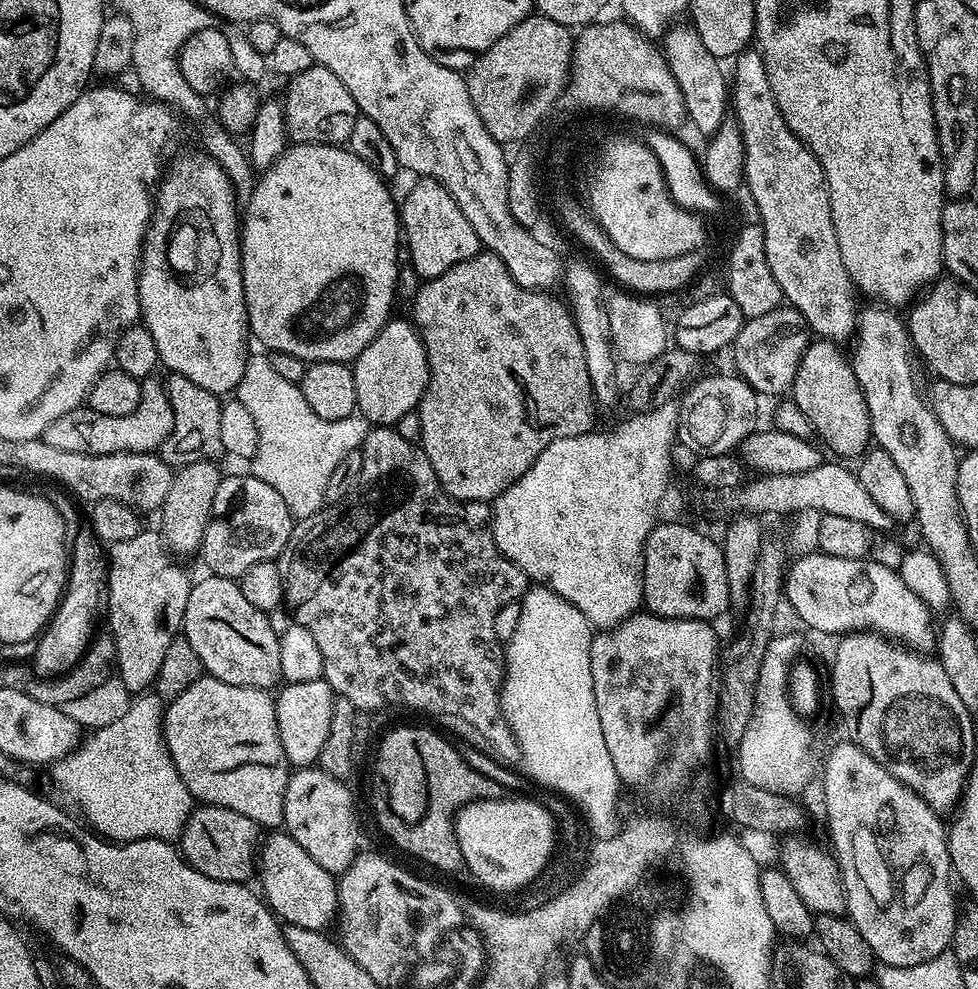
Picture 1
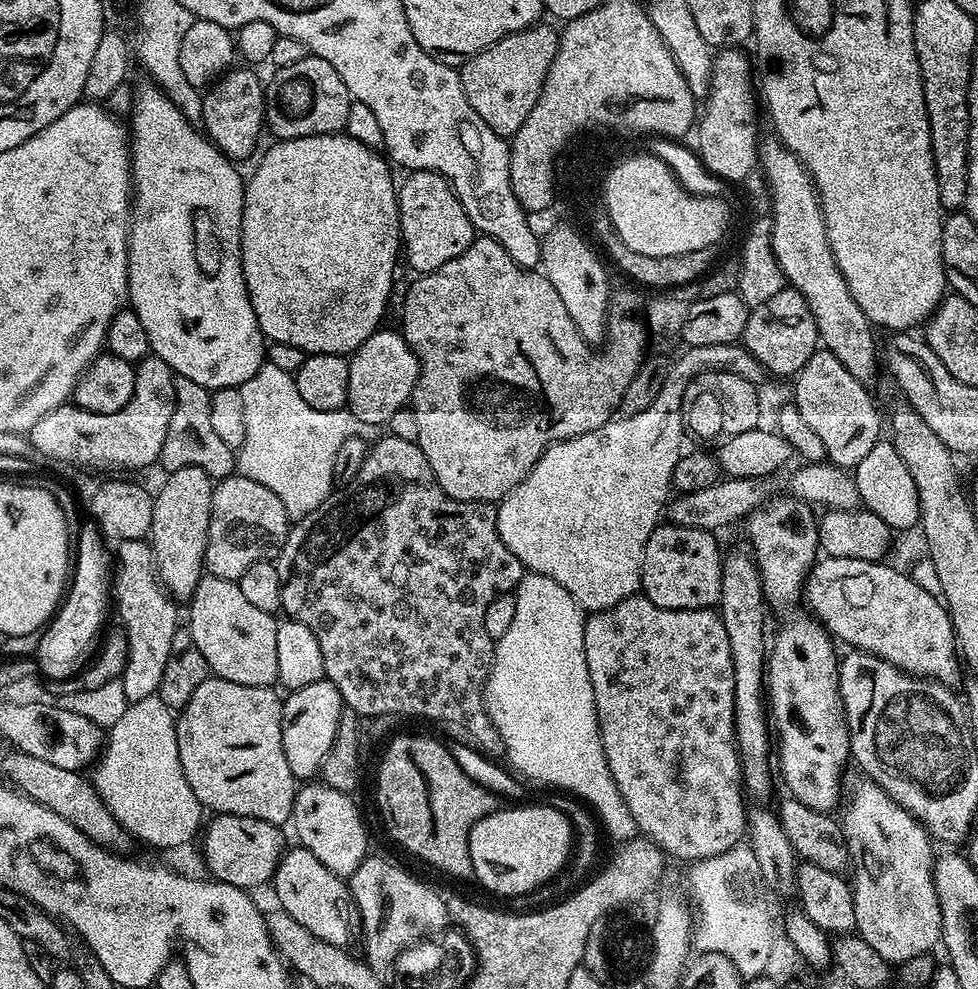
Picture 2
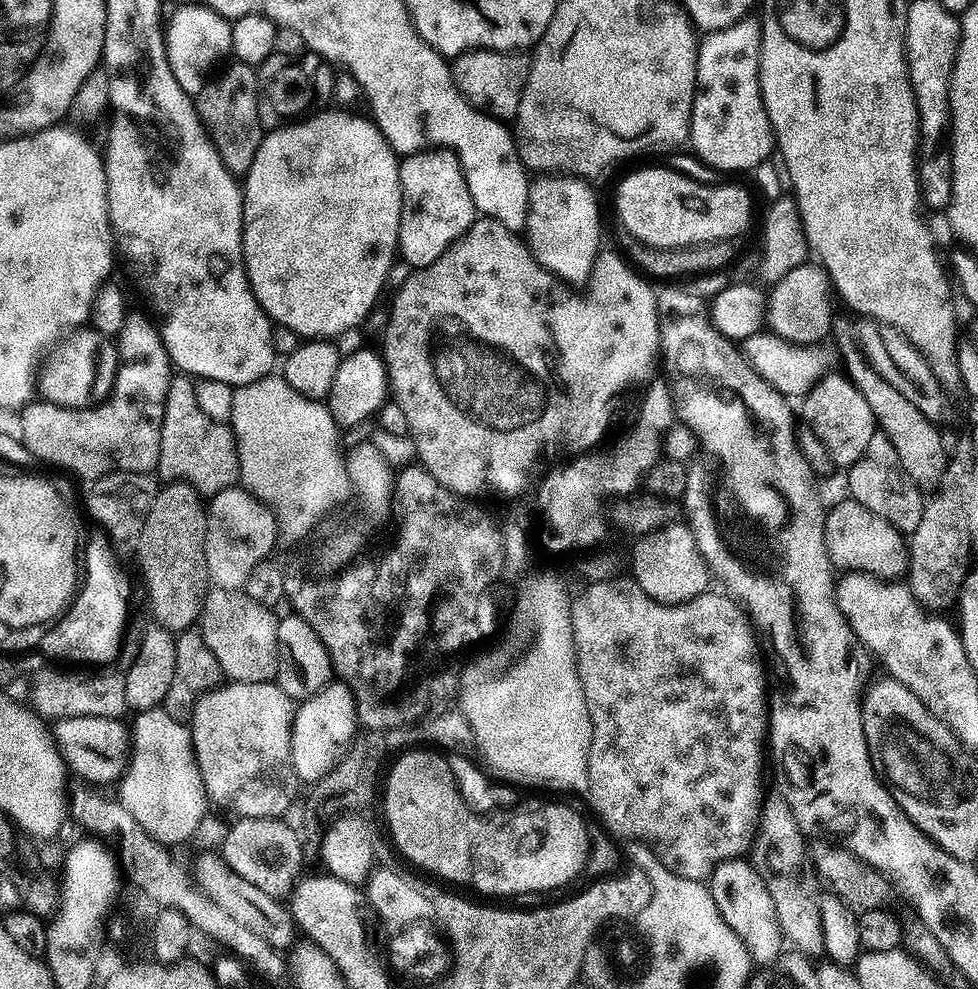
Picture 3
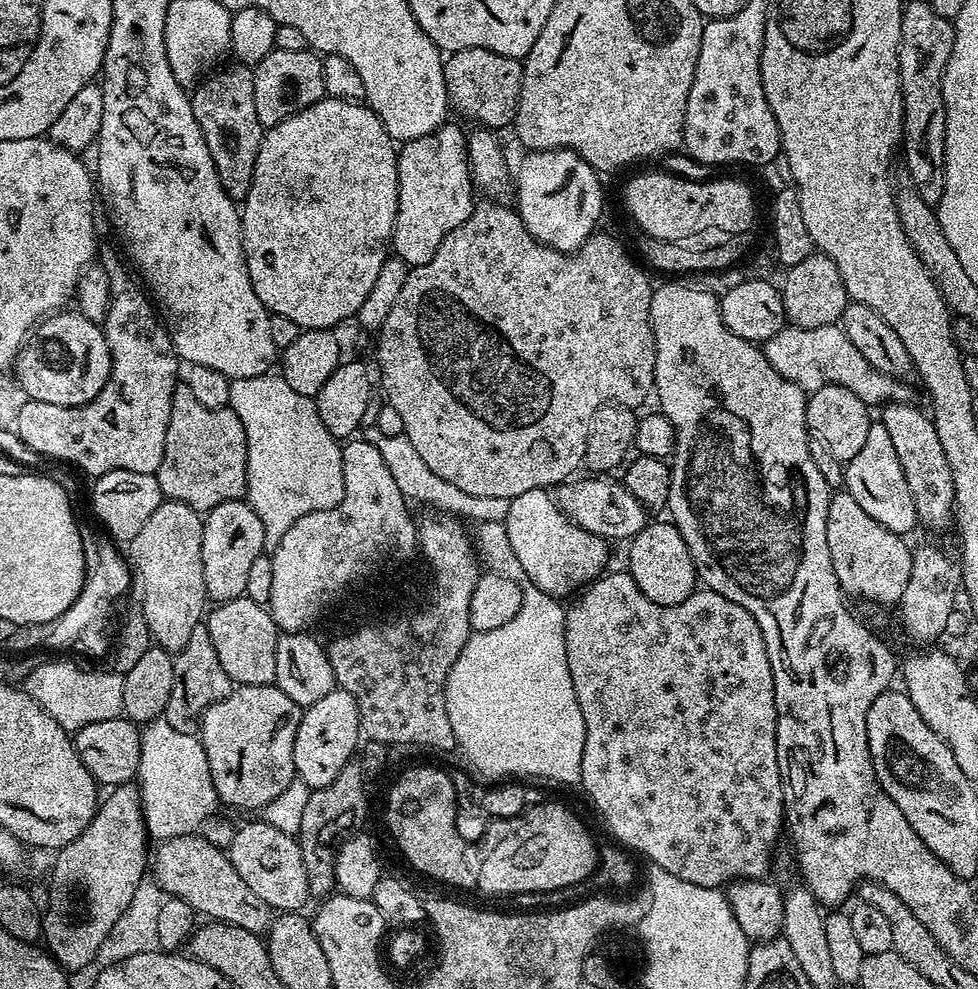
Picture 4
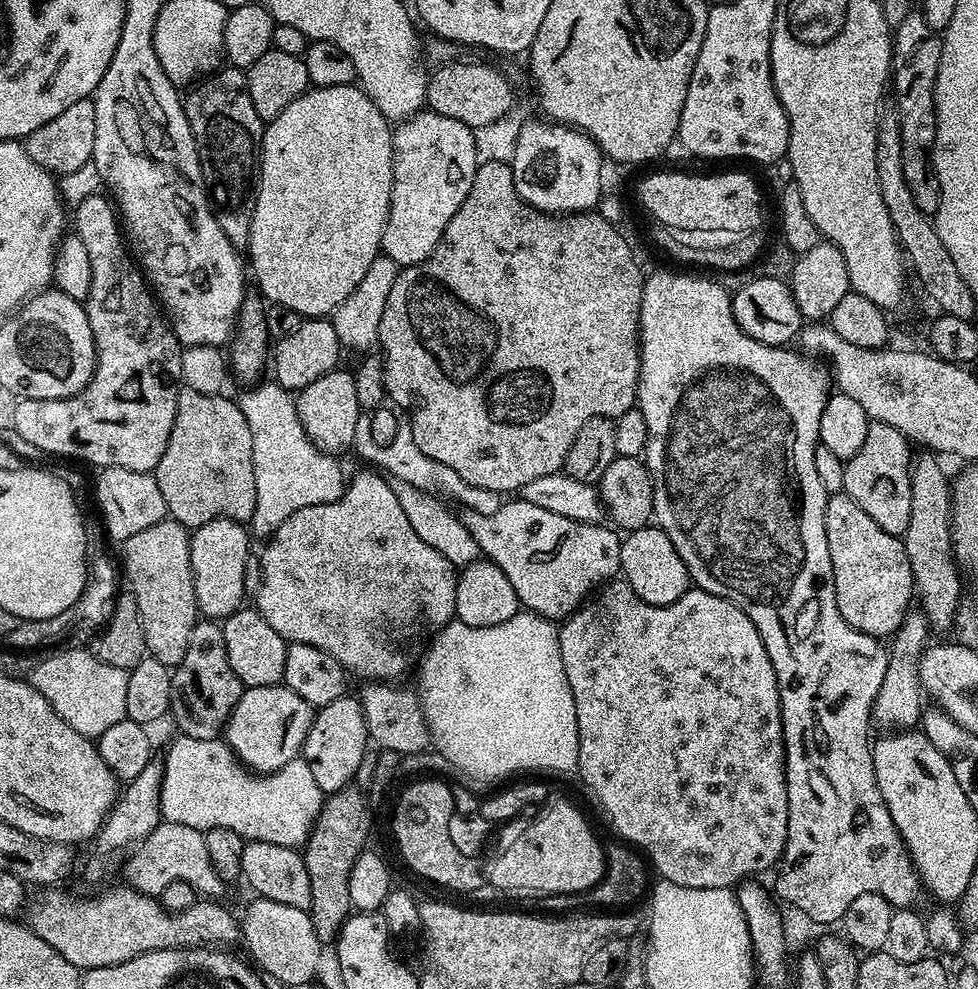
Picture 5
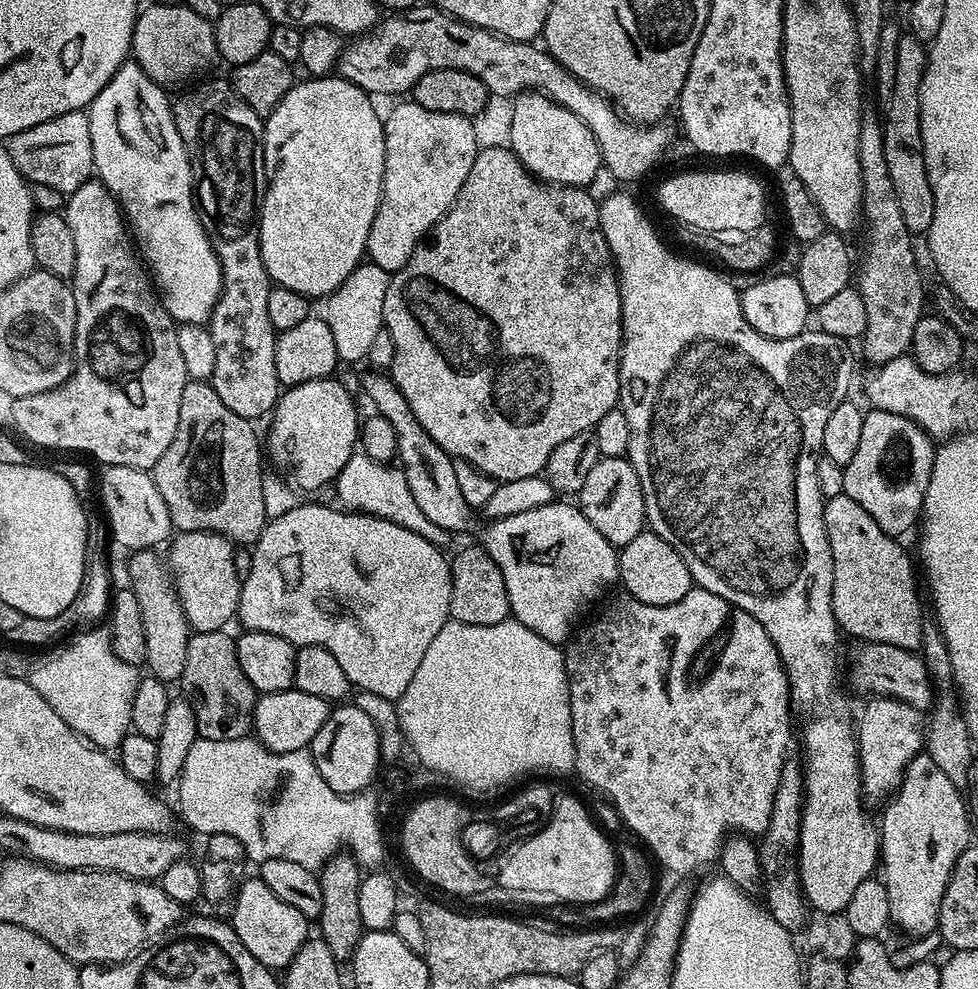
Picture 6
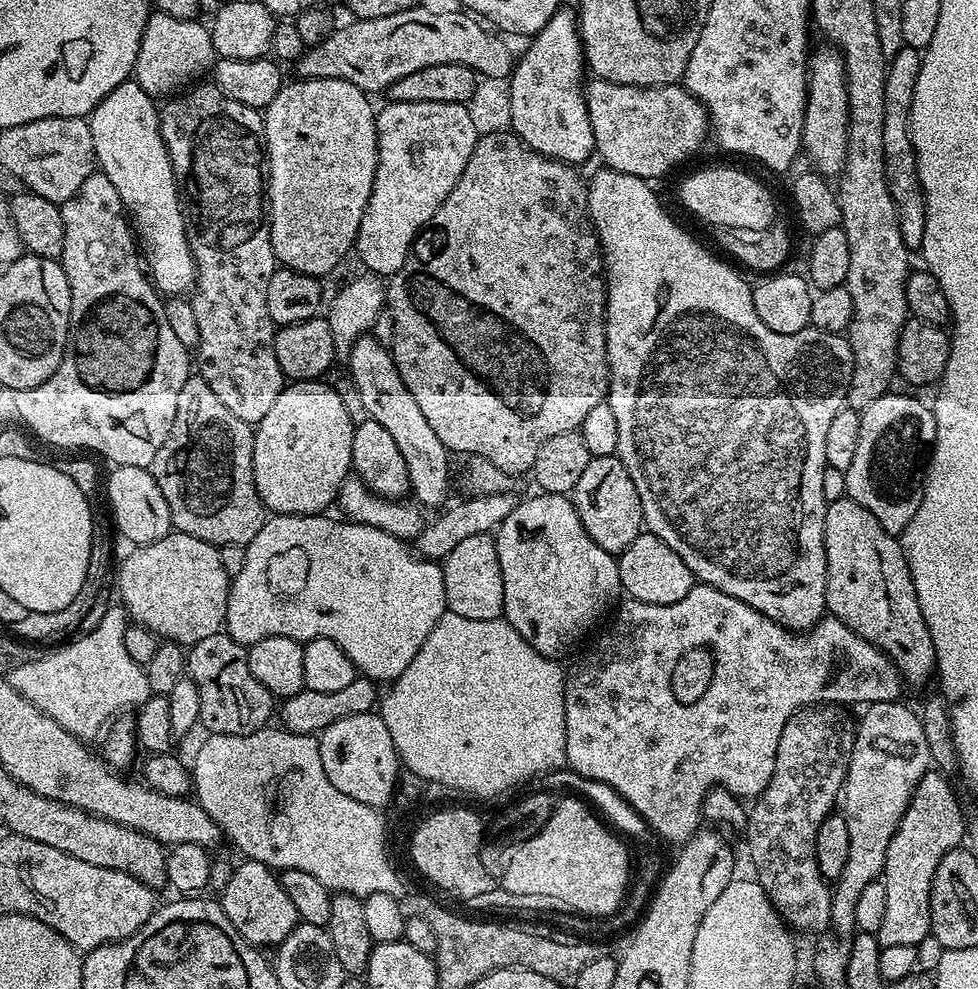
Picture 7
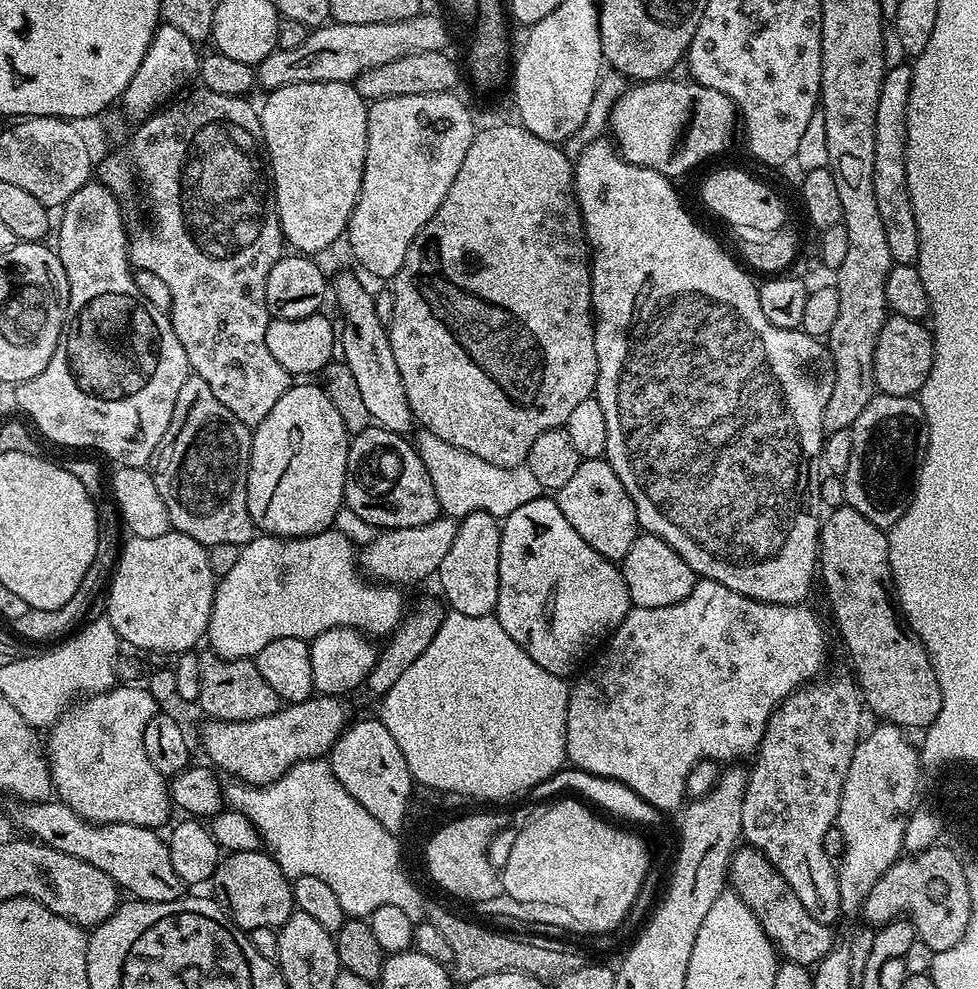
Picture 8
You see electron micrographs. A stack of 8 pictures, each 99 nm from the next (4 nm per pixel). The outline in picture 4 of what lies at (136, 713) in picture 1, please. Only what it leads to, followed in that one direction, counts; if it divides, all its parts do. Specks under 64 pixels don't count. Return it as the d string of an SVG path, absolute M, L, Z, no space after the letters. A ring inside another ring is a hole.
M72 658L41 659L30 670L30 674L22 682L25 692L58 722L70 734L74 734L82 726L90 726L90 722L110 722L110 718L124 716L122 690L124 678L119 671L99 672L96 668L83 668L75 664ZM163 718L153 720L140 737L140 771L138 773L140 801L144 825L153 841L190 836L212 811L218 807L218 797L206 762L206 750L199 735L174 730Z

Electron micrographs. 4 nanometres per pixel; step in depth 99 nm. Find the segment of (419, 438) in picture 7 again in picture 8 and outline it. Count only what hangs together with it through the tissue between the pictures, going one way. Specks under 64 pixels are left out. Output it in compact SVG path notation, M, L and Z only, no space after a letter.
M344 270L335 277L334 300L335 296L340 316L344 319L344 329L341 327L338 332L338 352L342 363L350 366L350 374L354 374L354 382L362 393L362 403L366 410L370 410L372 424L391 432L408 434L414 428L410 402L406 402L406 386L402 386L394 350L390 350L388 329L382 318L378 318L374 297L362 288L352 270Z

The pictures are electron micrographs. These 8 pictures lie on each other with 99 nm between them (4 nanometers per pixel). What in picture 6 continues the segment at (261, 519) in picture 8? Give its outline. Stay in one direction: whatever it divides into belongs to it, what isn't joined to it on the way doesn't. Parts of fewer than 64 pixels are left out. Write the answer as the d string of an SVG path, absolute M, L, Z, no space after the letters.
M335 378L293 384L281 391L276 407L270 413L270 444L268 446L267 443L266 448L267 451L269 448L276 463L292 467L290 480L297 489L324 488L327 484L329 487L357 451L362 416L356 413L356 404L352 400L355 400L353 393L348 392Z

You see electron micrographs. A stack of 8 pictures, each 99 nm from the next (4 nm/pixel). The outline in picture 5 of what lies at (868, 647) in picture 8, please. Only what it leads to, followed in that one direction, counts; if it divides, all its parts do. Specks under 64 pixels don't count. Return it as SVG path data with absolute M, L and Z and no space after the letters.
M844 491L829 495L824 521L842 618L846 618L854 630L862 630L862 634L877 638L895 636L914 604L910 558L906 558L903 539L886 534L886 530Z

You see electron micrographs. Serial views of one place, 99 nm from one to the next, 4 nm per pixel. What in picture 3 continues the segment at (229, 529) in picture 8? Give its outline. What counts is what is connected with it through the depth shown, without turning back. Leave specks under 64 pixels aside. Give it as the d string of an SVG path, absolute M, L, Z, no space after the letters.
M187 374L173 375L170 390L166 394L166 410L160 431L160 453L155 471L160 472L159 479L164 482L183 480L185 484L192 484L201 497L211 498L217 492L233 487L240 479L240 463L236 449L236 437L233 436L228 424L219 424L206 414L202 414L202 406L198 406L196 386L193 377Z

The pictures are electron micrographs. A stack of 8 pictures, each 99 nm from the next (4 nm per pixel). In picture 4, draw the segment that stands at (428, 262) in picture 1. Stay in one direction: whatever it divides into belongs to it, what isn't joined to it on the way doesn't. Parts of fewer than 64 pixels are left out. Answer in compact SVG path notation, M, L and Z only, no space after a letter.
M445 122L441 128L435 128L422 138L403 141L396 158L398 210L390 248L409 266L430 262L442 238L446 238L454 226L462 226L474 207L466 132L452 123Z

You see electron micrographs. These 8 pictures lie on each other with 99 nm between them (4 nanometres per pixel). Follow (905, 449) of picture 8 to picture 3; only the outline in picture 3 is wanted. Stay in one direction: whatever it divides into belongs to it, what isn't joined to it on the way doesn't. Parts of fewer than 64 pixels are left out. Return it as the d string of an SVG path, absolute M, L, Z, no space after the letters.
M878 430L874 438L870 438L866 450L862 450L862 458L858 458L858 462L850 465L847 472L847 495L853 500L862 502L866 510L874 510L874 514L886 518L890 526L905 534L913 532L918 522L922 522L925 497L920 497L923 496L921 489L917 488L910 474L902 466L902 461L898 458L898 450L894 450L894 442L890 442L890 438L886 438L884 432Z

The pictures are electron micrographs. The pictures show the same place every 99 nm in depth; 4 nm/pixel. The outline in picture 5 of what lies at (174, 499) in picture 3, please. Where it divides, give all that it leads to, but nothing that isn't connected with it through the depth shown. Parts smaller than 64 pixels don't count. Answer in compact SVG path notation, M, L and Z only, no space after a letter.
M165 518L154 522L154 526L146 526L146 530L133 534L119 545L120 556L124 559L122 576L128 579L127 587L134 598L138 598L138 618L142 618L148 655L169 666L178 665L186 658L186 645L198 622L190 566L191 541L189 529L176 520Z

